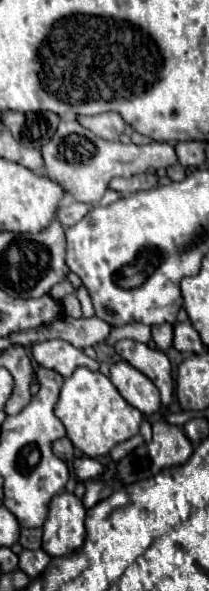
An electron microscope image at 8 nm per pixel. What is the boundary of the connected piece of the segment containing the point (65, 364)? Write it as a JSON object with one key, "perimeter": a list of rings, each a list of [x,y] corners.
{"perimeter":[[[62,339],[44,341],[32,347],[34,359],[50,369],[56,369],[62,377],[70,377],[76,367],[86,367],[90,371],[98,371],[98,361],[90,359],[82,349],[72,347]]]}

